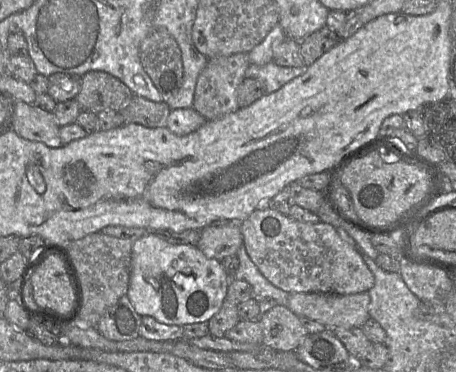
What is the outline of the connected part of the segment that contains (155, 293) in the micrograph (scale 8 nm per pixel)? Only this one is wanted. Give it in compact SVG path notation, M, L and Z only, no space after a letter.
M149 232L133 243L128 297L135 311L160 323L185 326L208 322L222 307L230 284L221 261L206 256L197 246L171 243L164 236Z

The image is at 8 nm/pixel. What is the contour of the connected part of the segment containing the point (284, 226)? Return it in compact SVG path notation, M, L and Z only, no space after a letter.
M275 208L256 209L240 223L243 245L259 271L273 285L287 293L322 292L340 295L368 292L375 278L361 255L338 234L331 224L307 223L292 219Z

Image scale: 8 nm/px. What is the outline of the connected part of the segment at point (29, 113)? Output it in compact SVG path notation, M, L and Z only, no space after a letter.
M16 100L13 106L13 131L20 137L41 142L48 147L63 146L59 136L60 126L54 114L40 107Z

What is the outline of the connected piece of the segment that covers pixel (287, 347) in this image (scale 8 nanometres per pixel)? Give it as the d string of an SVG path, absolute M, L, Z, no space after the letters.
M276 305L259 318L263 344L276 351L296 352L308 335L301 318L287 306Z

